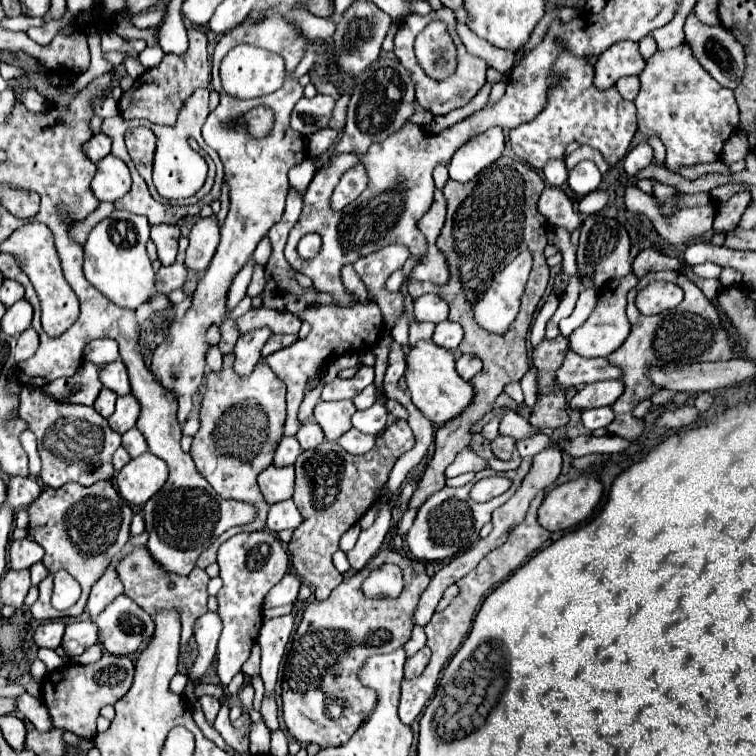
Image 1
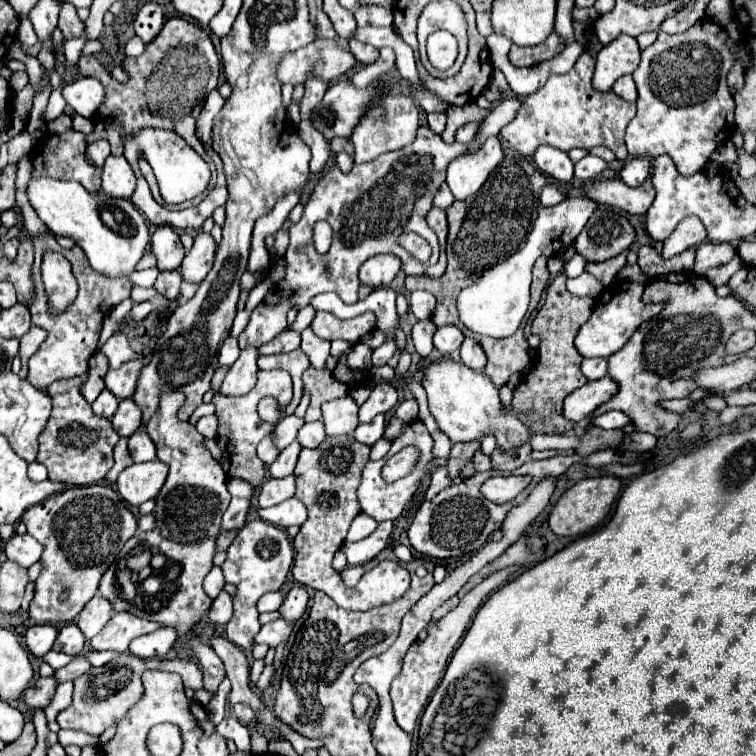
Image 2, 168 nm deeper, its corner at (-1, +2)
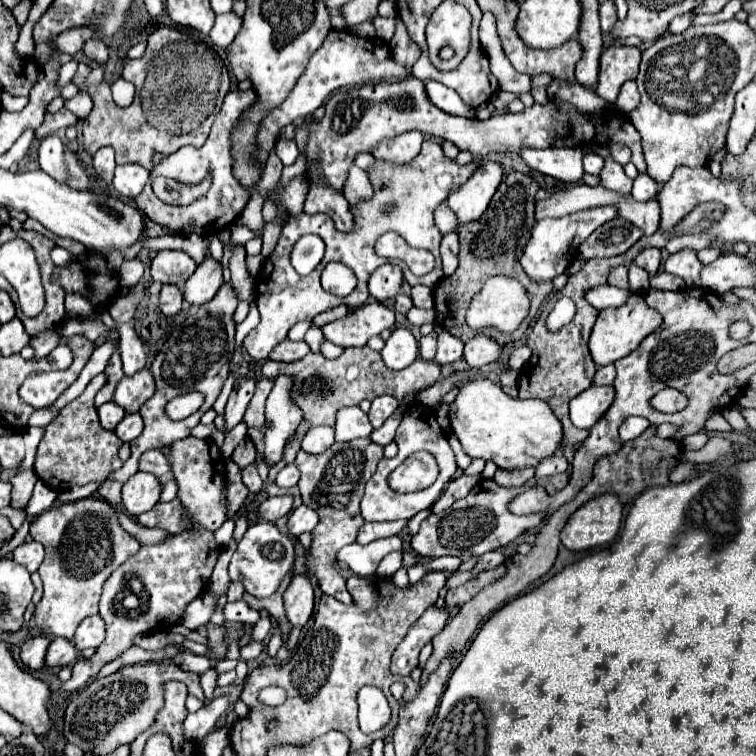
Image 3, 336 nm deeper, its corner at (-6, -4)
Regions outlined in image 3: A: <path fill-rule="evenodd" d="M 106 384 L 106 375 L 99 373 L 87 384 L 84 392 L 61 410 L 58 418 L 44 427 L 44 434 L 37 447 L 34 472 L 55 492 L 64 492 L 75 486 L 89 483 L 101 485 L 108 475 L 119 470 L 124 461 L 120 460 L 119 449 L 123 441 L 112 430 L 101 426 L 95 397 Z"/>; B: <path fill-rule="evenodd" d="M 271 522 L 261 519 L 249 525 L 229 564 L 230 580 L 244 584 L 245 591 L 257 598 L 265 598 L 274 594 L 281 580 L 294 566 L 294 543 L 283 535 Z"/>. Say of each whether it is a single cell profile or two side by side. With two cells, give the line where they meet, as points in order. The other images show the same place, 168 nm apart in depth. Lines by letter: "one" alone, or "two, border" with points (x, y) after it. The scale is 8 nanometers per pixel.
A: one
B: one

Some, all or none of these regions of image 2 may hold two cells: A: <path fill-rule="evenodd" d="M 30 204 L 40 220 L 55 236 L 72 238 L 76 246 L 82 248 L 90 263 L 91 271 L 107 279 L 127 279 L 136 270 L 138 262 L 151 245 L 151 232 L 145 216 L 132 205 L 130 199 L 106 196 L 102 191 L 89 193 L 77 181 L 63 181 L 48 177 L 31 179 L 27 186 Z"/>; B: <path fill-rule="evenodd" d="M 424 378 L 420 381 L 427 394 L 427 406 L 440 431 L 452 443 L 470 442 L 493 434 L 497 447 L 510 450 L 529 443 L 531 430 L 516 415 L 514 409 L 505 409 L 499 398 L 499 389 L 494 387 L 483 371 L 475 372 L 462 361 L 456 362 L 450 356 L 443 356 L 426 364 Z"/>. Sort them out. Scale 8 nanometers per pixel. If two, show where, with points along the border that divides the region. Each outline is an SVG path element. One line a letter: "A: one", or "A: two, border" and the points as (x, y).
A: one
B: one

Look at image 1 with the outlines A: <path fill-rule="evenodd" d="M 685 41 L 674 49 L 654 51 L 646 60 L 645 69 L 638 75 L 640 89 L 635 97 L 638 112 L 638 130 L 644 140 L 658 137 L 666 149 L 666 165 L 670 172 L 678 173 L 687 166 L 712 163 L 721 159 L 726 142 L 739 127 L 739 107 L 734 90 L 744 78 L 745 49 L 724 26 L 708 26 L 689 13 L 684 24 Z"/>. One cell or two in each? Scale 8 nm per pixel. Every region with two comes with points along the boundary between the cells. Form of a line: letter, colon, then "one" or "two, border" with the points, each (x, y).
A: two, border (684, 43), (692, 51), (697, 61), (719, 83), (733, 90)

